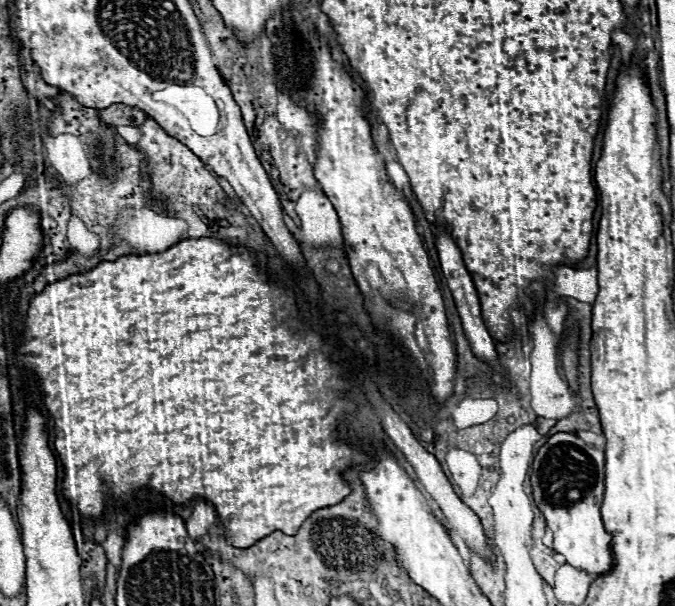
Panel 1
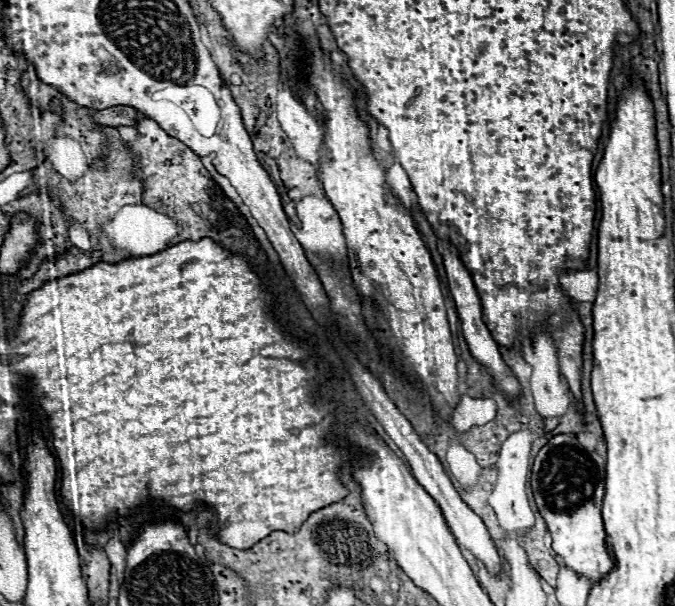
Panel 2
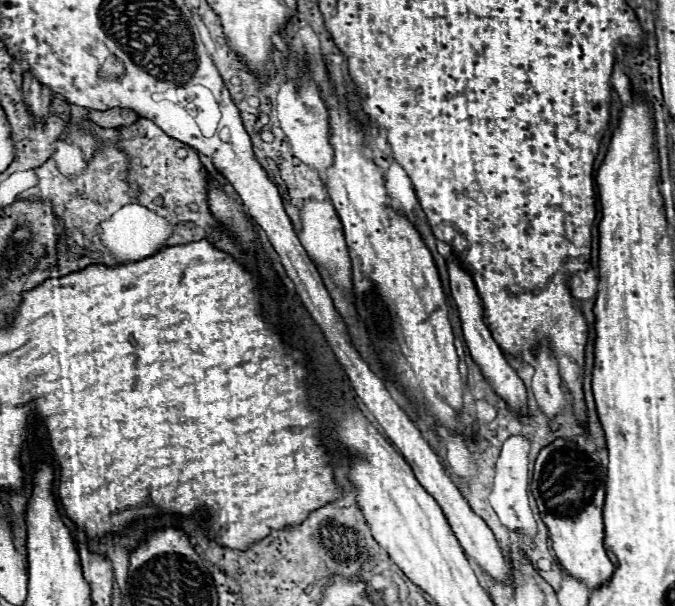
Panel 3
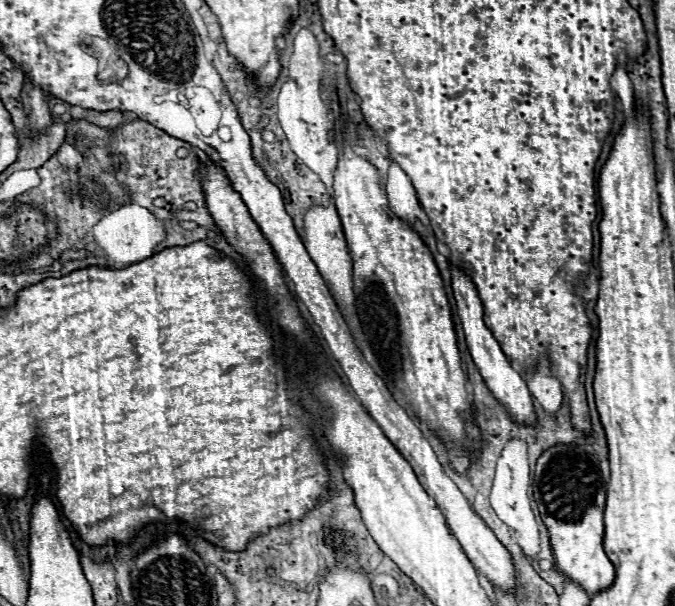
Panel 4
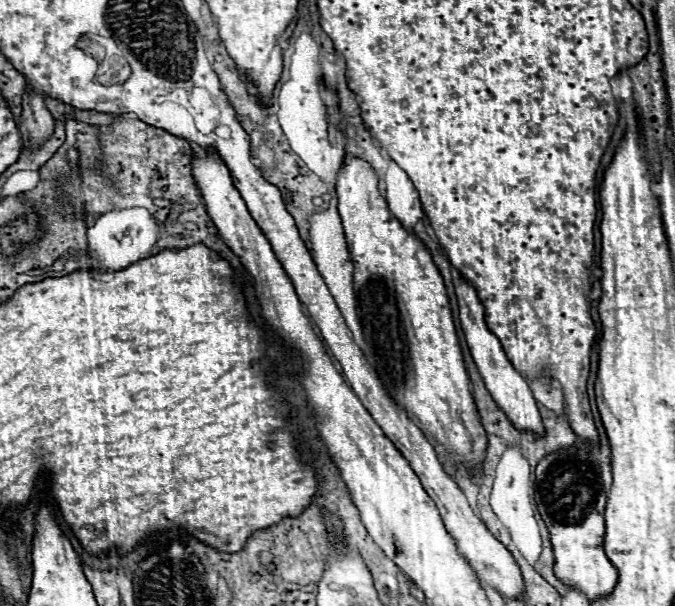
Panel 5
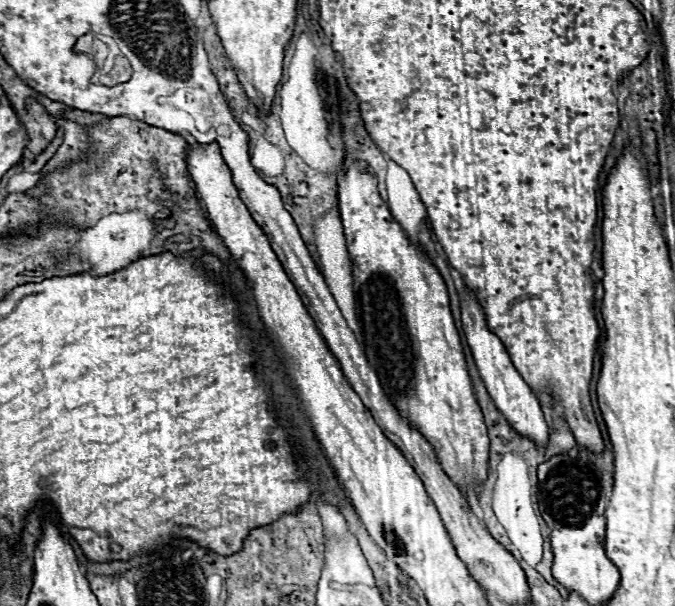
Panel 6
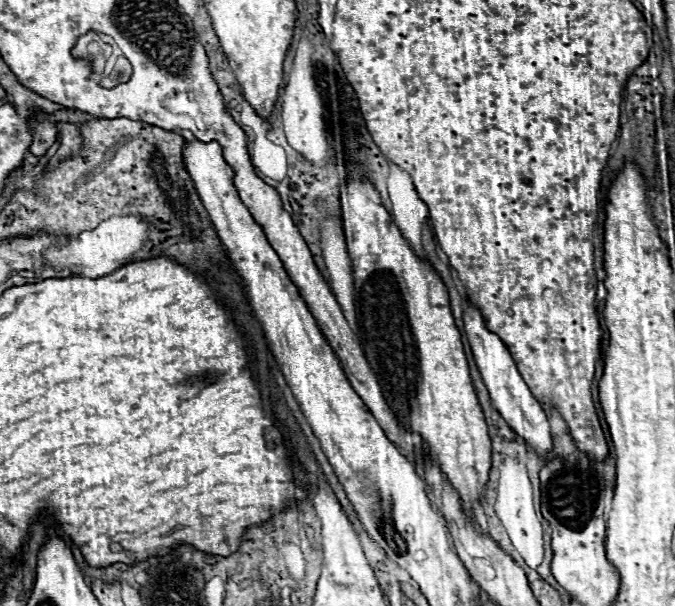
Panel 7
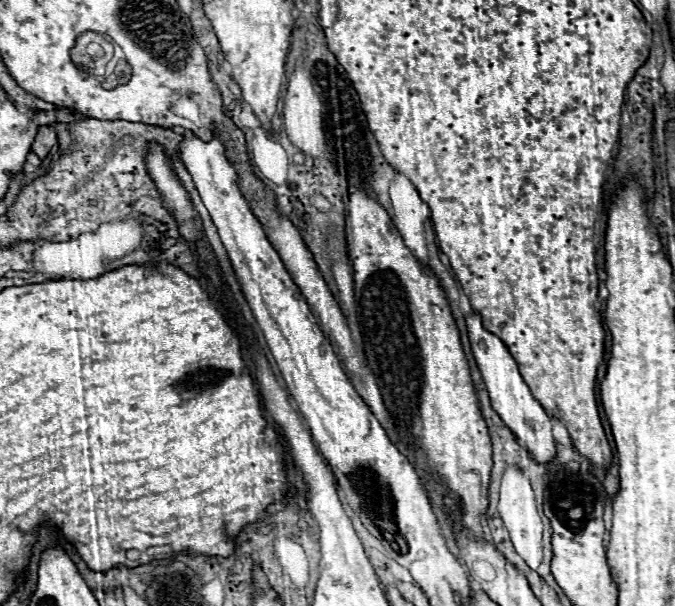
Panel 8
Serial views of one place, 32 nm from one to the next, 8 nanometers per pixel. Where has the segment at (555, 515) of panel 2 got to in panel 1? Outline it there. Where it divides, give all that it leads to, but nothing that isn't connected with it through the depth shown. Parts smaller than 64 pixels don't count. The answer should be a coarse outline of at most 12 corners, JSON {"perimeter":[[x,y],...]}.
{"perimeter":[[558,432],[532,466],[534,500],[566,564],[610,570],[604,452]]}

